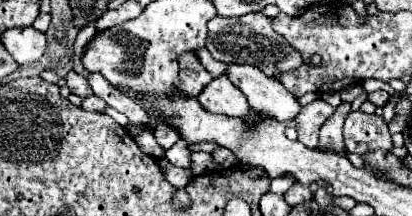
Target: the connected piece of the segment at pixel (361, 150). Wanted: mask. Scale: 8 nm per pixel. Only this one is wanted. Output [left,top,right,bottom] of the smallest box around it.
[343,111,391,155]

